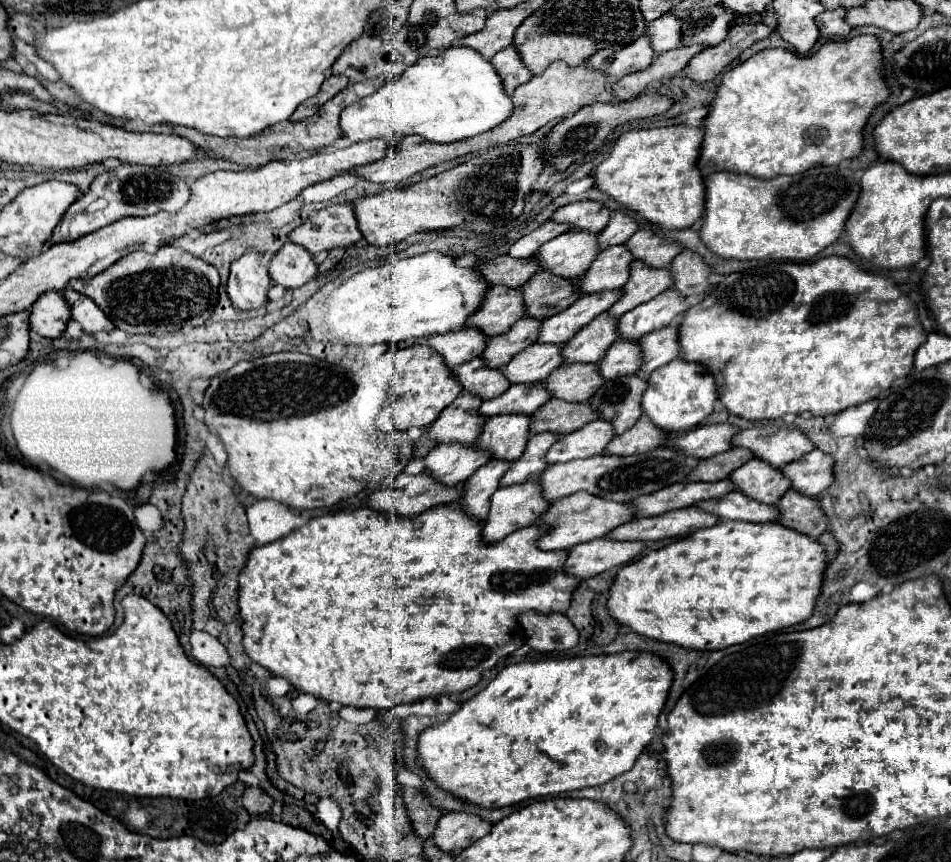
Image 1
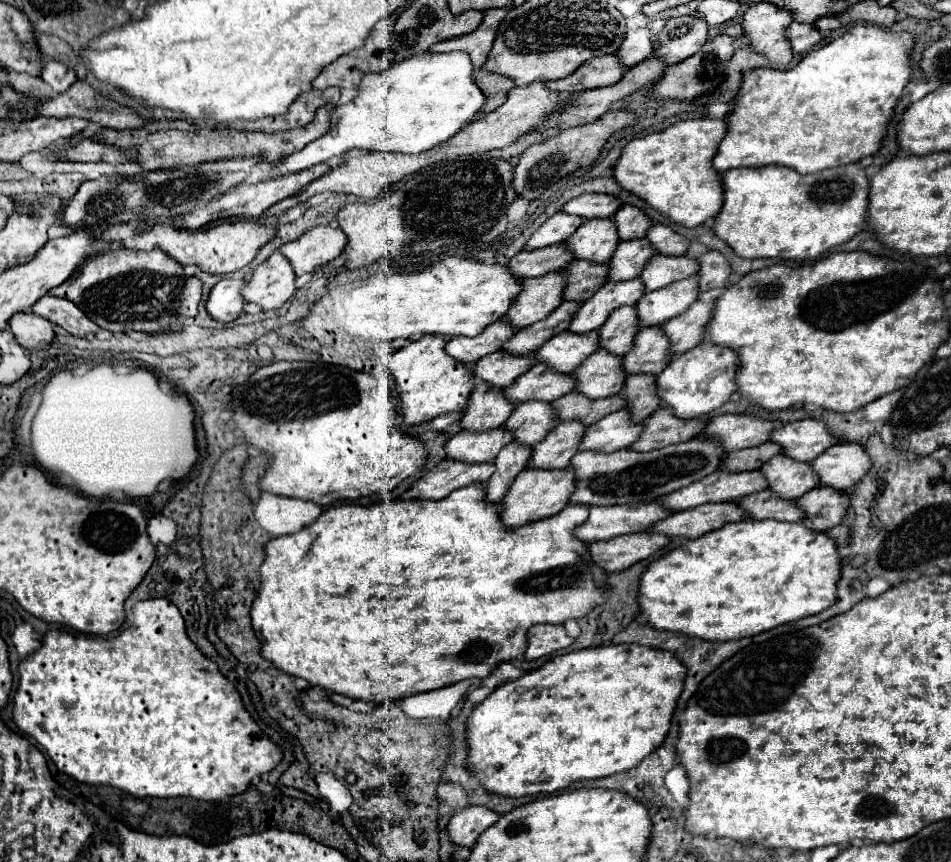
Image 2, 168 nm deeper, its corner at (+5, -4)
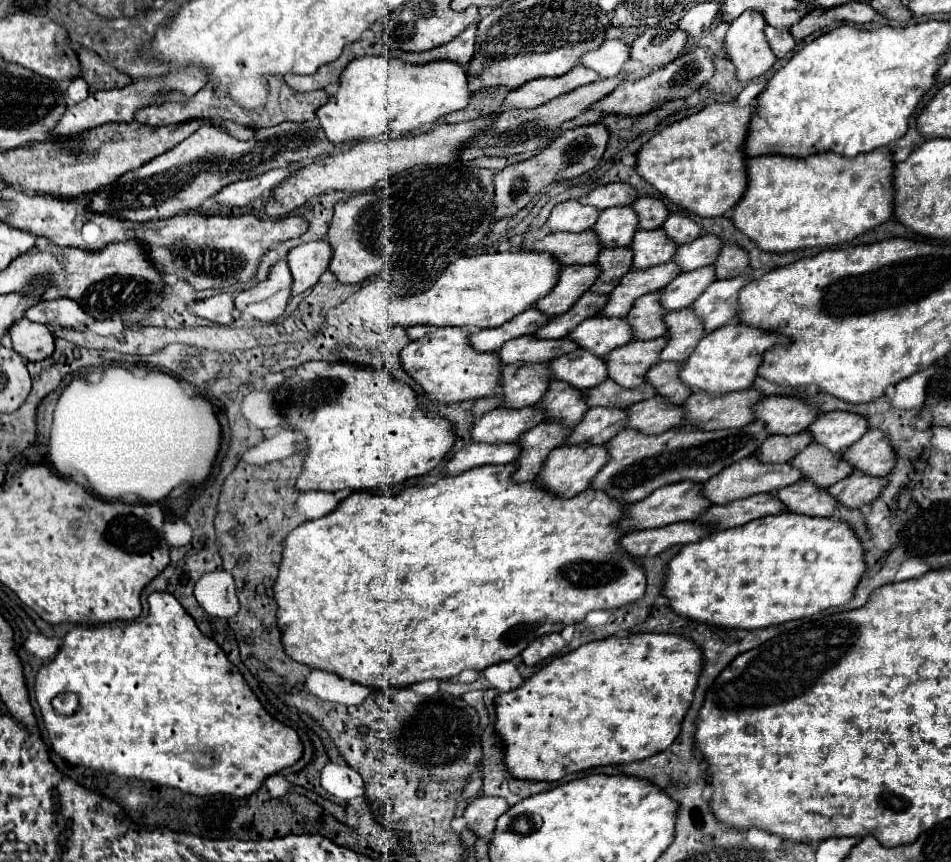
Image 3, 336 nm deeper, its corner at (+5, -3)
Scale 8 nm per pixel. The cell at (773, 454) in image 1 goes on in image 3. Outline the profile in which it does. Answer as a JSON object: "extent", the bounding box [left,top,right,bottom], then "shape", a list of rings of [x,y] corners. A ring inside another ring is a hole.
{"extent":[806,411,868,453],"shape":[[[832,411],[816,417],[816,421],[806,431],[814,437],[814,443],[824,445],[832,453],[840,453],[842,449],[858,441],[868,431],[868,425],[860,415]]]}

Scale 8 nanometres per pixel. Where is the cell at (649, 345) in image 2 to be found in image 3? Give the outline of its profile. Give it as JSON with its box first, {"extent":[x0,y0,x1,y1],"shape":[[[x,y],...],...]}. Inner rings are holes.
{"extent":[660,309,704,363],"shape":[[[688,309],[666,313],[664,323],[668,343],[660,351],[660,359],[682,363],[684,357],[688,357],[688,353],[692,353],[692,349],[696,347],[696,341],[704,337],[704,333],[700,333],[700,323],[692,317],[692,313],[688,313]]]}

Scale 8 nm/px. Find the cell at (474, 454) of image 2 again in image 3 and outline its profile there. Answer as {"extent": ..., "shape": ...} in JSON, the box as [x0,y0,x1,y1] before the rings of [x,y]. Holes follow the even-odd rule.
{"extent":[472,409,540,445],"shape":[[[492,409],[490,413],[482,415],[472,431],[472,441],[482,441],[488,445],[498,443],[514,443],[516,437],[526,433],[528,429],[536,427],[540,421],[540,409]]]}

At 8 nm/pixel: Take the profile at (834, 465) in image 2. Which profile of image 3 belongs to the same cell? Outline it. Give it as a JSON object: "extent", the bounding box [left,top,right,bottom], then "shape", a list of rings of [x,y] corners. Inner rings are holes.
{"extent":[840,431,894,477],"shape":[[[866,431],[862,439],[840,453],[856,471],[872,477],[884,477],[894,467],[894,451],[880,431]]]}

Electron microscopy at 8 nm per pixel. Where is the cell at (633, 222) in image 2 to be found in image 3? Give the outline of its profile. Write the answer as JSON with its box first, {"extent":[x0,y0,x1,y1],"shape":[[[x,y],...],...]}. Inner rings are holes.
{"extent":[632,197,668,229],"shape":[[[638,197],[632,203],[632,209],[638,215],[638,229],[658,229],[668,217],[664,203],[654,197]]]}

